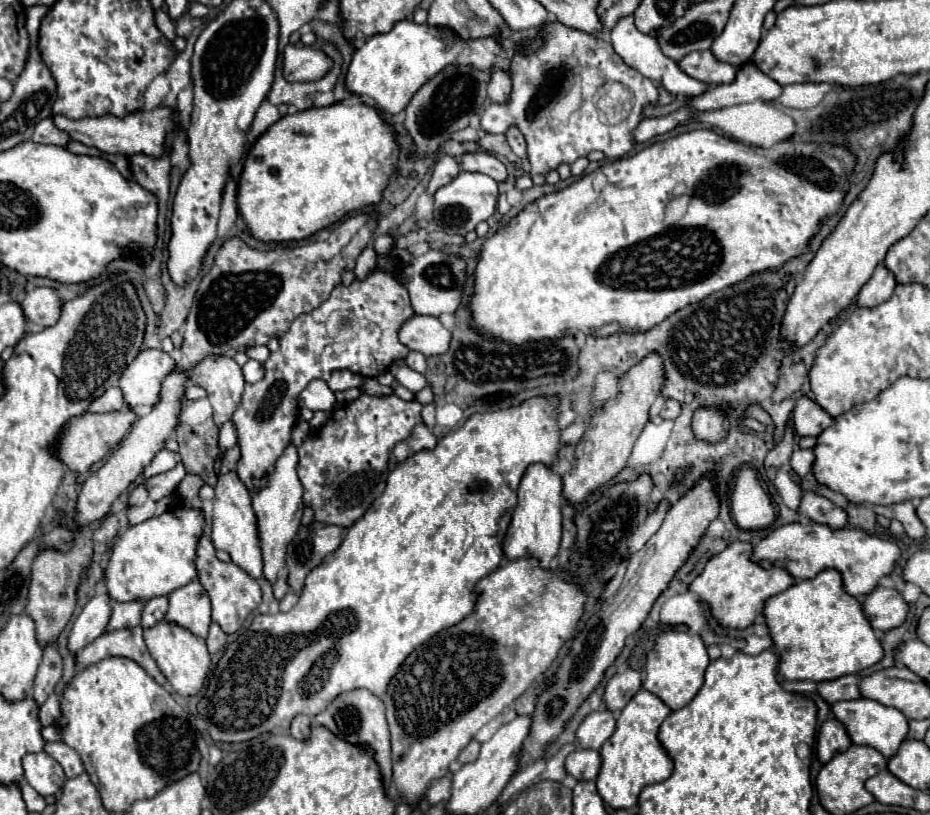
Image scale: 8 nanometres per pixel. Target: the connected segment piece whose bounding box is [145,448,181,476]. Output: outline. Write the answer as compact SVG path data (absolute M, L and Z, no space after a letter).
M161 448L161 450L153 456L153 460L149 462L149 466L145 468L145 476L155 476L155 474L161 474L161 472L167 472L167 470L175 468L179 460L181 460L181 458L179 458L177 452L169 452L169 450Z

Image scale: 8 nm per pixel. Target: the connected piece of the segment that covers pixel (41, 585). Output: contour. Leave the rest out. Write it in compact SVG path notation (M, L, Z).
M73 532L73 546L67 552L57 548L43 548L31 566L31 586L27 596L25 612L37 624L37 640L41 646L49 644L59 636L59 632L67 626L75 604L77 604L77 588L83 580L83 572L89 568L93 558L93 540L83 532Z

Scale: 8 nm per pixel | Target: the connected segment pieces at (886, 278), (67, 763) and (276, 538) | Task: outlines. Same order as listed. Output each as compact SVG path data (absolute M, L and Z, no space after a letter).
M881 262L873 276L869 278L869 282L861 288L861 292L857 294L857 304L859 306L877 306L877 304L883 304L885 300L891 298L893 290L895 290L897 282L893 278L893 274L885 268L885 264Z
M55 742L55 744L45 744L45 752L51 754L65 770L67 778L77 778L79 774L85 772L85 768L81 766L81 758L79 754L69 748L65 742Z
M289 444L283 454L277 458L273 472L267 476L265 484L255 488L251 492L253 498L253 510L257 514L257 524L259 524L259 534L261 534L261 550L263 550L263 574L269 582L277 580L279 570L285 566L285 552L293 536L297 534L297 528L301 524L303 516L303 486L297 478L297 462L299 454L295 444Z

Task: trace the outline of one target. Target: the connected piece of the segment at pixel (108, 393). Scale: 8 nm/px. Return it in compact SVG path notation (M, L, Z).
M111 386L109 390L105 390L103 396L99 396L91 406L89 412L113 412L113 410L121 410L125 406L123 394L119 386Z

